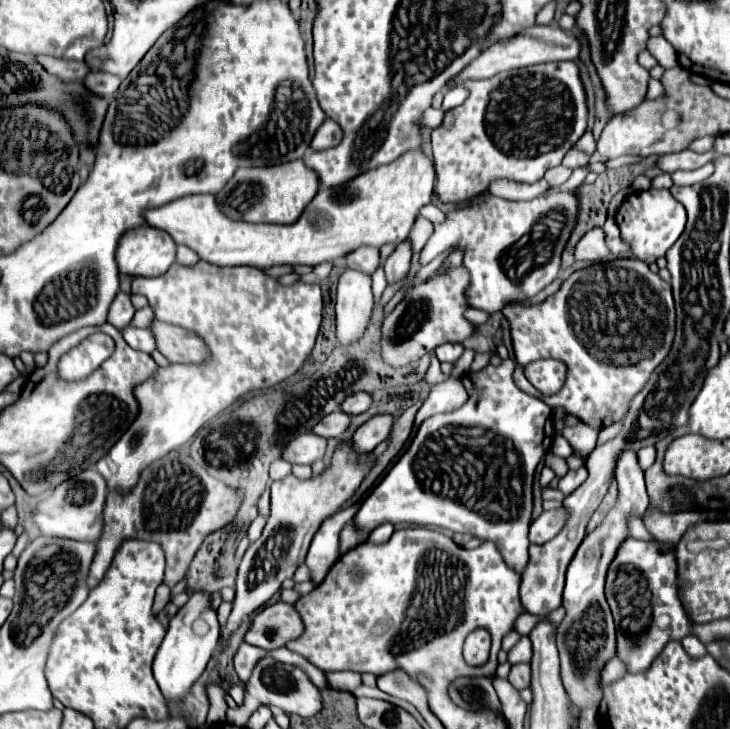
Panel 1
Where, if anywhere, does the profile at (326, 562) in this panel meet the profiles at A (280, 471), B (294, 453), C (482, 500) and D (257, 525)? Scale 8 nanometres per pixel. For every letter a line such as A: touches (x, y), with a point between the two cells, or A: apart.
A: apart
B: apart
C: touches (356, 512)
D: apart

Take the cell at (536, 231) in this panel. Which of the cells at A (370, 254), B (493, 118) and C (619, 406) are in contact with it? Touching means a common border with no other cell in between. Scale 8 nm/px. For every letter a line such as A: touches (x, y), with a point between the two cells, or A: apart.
A: apart
B: touches (461, 203)
C: touches (507, 305)

